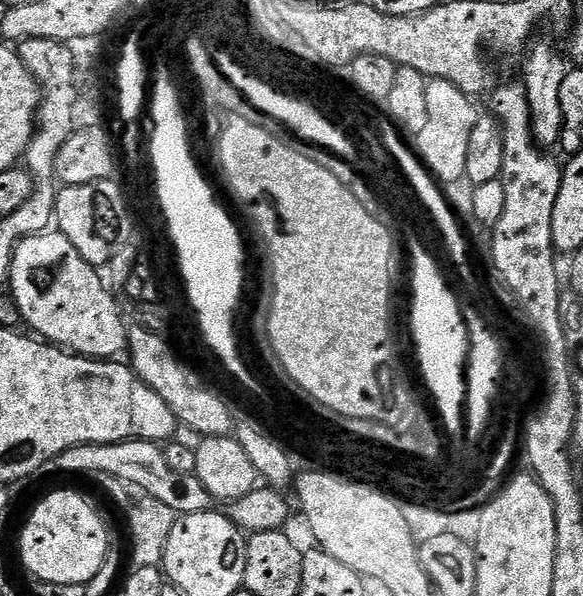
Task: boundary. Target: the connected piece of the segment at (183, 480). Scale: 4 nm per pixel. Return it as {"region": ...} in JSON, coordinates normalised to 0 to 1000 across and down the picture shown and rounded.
{"region":[[[218,737],[211,743],[148,743],[101,765],[98,782],[108,790],[123,790],[129,797],[201,800],[237,817],[247,831],[261,831],[269,834],[269,841],[283,841],[283,847],[290,847],[290,854],[307,864],[360,857],[365,851],[358,820],[345,814],[341,802],[333,795],[300,794],[290,782],[290,773],[283,773],[280,750],[256,737]]]}

